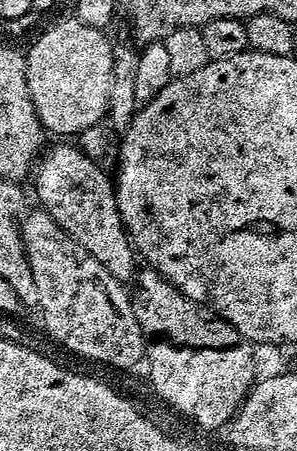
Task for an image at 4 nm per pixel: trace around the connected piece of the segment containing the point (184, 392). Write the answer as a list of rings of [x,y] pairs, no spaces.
[[[252,341],[232,345],[228,351],[208,350],[208,353],[194,353],[194,351],[174,351],[170,343],[162,344],[162,351],[158,351],[158,371],[152,371],[148,378],[149,385],[162,387],[160,393],[166,401],[181,401],[184,405],[183,416],[189,420],[200,421],[208,431],[216,431],[219,427],[226,426],[237,418],[238,412],[246,403],[251,392],[271,379],[271,371],[264,371],[264,355],[273,352],[271,342]]]

